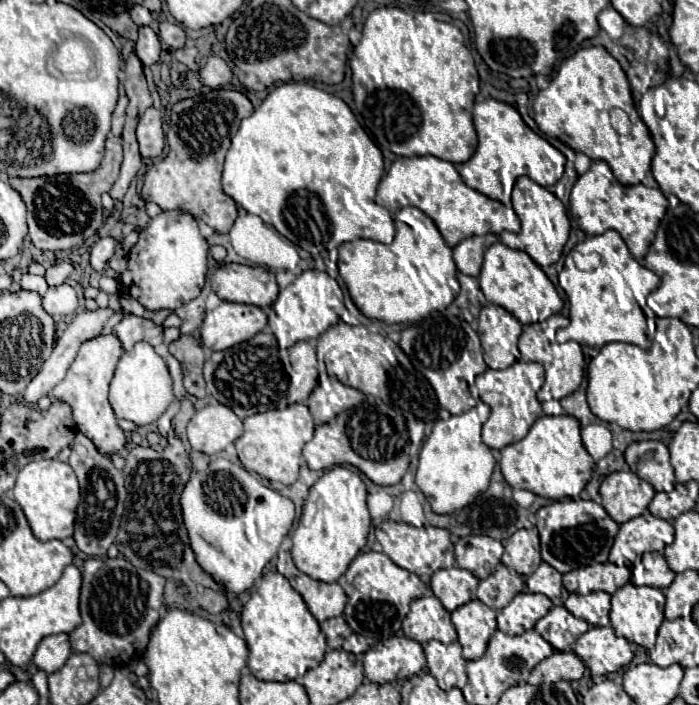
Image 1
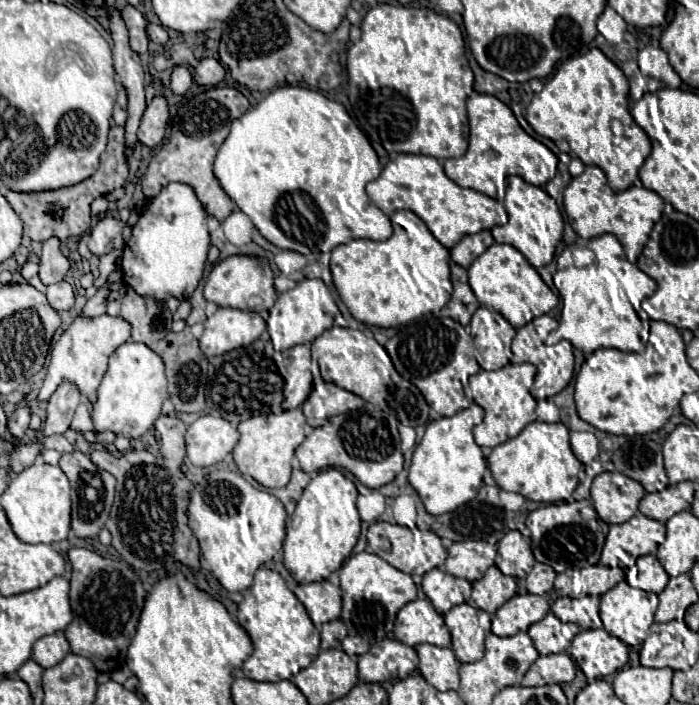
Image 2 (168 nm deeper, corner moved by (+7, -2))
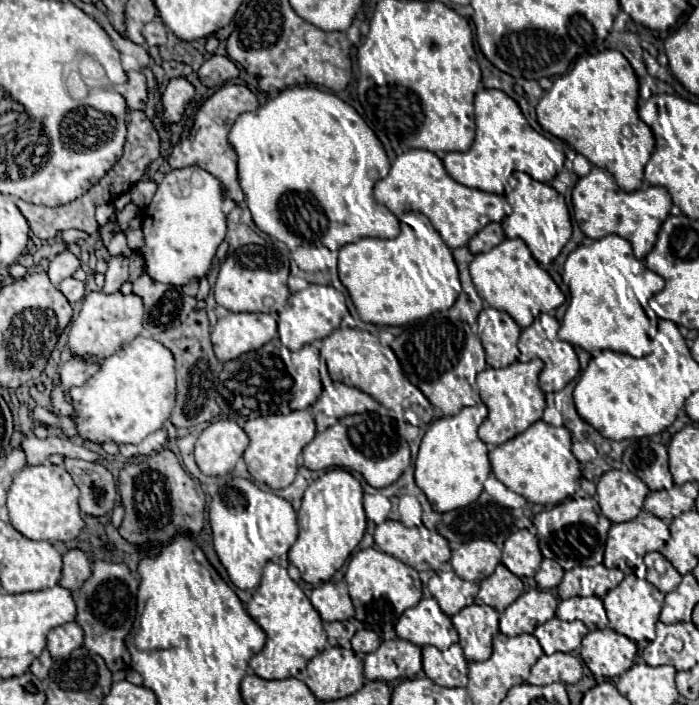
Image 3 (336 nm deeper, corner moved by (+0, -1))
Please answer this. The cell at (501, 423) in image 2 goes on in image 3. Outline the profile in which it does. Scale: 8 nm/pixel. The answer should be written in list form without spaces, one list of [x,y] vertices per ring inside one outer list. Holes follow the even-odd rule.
[[[538,358],[530,362],[514,362],[506,368],[486,368],[478,374],[478,390],[480,398],[488,408],[486,420],[478,428],[478,436],[486,444],[504,444],[510,438],[522,434],[530,424],[538,422],[542,418],[542,412],[546,408],[544,392],[538,386],[538,374],[542,370],[542,362]]]

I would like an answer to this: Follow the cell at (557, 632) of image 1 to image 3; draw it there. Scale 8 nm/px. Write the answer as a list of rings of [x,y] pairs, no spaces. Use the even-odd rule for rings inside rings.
[[[558,618],[548,620],[546,624],[540,624],[534,630],[536,640],[540,642],[544,654],[554,654],[554,652],[574,652],[580,648],[582,638],[586,636],[588,628],[580,622],[562,622]]]

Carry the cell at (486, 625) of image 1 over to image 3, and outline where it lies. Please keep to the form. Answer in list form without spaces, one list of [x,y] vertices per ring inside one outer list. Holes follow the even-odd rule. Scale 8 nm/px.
[[[472,604],[452,616],[460,634],[460,646],[468,662],[488,660],[494,636],[499,633],[499,612],[488,605]]]

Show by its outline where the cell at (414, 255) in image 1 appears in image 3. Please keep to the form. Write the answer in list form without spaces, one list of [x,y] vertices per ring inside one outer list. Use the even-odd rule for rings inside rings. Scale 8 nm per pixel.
[[[406,212],[400,220],[400,234],[392,240],[370,238],[340,248],[338,272],[358,316],[376,326],[404,326],[428,320],[452,308],[460,294],[458,268],[450,248],[418,212]]]

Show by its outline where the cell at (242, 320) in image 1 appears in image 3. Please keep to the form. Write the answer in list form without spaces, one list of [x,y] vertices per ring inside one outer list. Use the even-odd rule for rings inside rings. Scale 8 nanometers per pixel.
[[[234,314],[220,318],[212,330],[212,344],[216,358],[228,362],[246,352],[258,350],[278,336],[276,320],[270,314]]]

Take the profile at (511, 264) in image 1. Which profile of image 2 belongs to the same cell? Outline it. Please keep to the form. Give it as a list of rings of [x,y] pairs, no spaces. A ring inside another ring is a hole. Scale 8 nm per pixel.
[[[493,243],[481,257],[473,261],[469,267],[469,285],[481,305],[501,311],[501,315],[505,315],[505,319],[509,319],[509,323],[513,323],[517,329],[529,323],[531,317],[535,319],[549,313],[559,303],[557,295],[545,285],[529,261],[515,247],[501,243]]]

